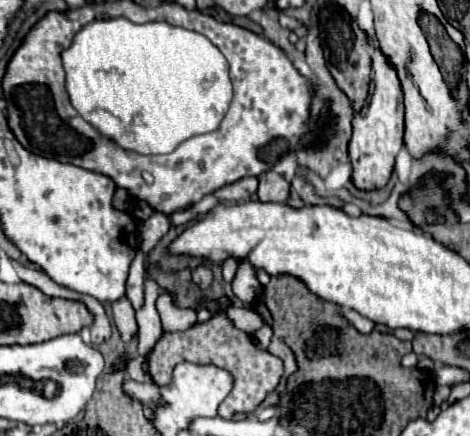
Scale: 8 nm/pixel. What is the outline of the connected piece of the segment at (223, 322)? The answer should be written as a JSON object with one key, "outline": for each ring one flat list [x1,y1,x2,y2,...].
{"outline":[[201,300,199,308,207,308,213,314,211,320,197,322,185,332,163,332,153,352,147,354,147,360,151,366,149,368,151,378,161,386,167,384,173,368,183,360,195,362,195,364,215,364,219,368,233,372,235,376,233,390,227,396,227,400,219,406,219,414,223,418,231,418,235,412,253,412,263,402,267,392,271,392,279,384,279,378,283,372,281,360,271,356,269,352,259,352,253,346,251,336,235,328,235,324,227,318,227,314,221,310,221,306,215,300]]}

